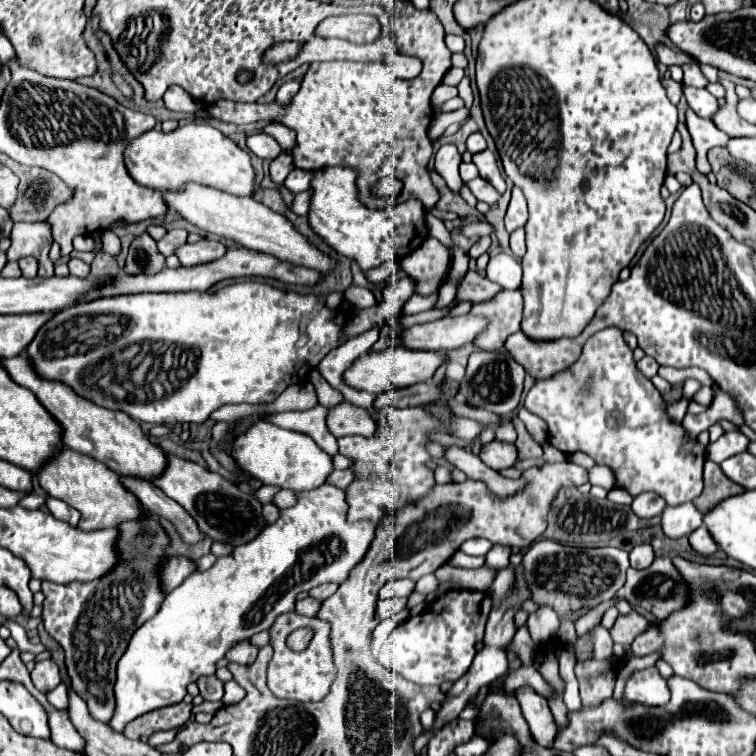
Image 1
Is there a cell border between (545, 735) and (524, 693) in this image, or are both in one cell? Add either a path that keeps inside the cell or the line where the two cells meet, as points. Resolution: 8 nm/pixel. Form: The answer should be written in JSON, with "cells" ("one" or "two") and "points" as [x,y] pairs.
{"cells":"one","points":[[531,714]]}

